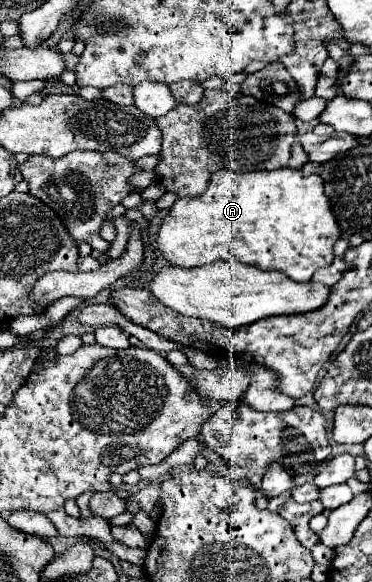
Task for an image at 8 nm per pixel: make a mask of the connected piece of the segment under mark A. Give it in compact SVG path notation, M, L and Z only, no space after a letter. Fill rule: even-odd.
M282 167L276 171L216 171L210 177L206 191L198 197L180 197L162 219L158 229L156 249L176 267L200 267L218 259L236 259L258 269L272 269L288 275L294 281L306 283L316 269L332 263L332 247L340 239L338 223L330 213L328 197L324 195L324 181L318 175L302 177L300 171Z

